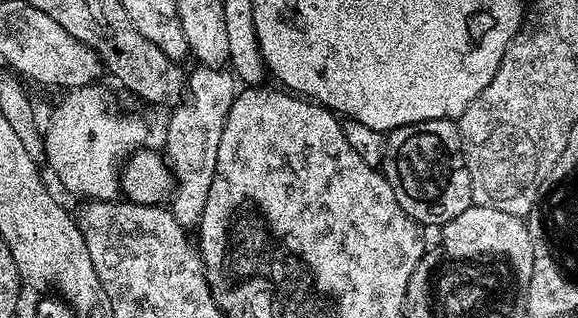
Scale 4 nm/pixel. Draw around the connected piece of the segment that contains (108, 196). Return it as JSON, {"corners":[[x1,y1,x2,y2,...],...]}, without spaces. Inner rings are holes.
{"corners":[[96,84,71,89,57,105,57,110,49,117,49,126,45,125,46,166,73,193,82,193,85,199,95,201,115,201,119,197,119,162,130,151,136,150,145,137,145,125,137,117,128,117,125,113,116,113,109,107,105,93]]}

